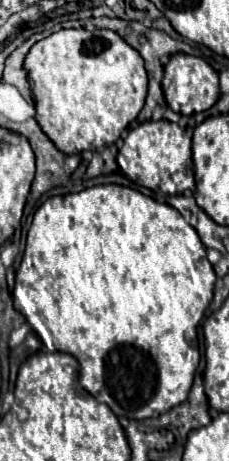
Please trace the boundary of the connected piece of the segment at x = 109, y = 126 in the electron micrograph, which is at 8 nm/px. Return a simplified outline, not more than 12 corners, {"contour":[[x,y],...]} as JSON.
{"contour":[[109,29],[51,33],[23,69],[65,155],[113,145],[147,95]]}

